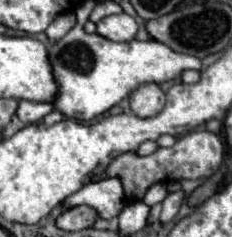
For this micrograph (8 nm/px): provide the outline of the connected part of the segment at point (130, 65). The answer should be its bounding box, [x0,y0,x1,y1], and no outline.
[17,26,201,124]

